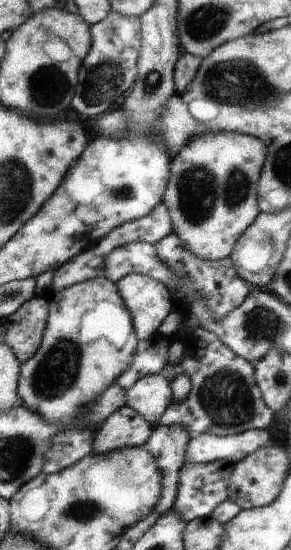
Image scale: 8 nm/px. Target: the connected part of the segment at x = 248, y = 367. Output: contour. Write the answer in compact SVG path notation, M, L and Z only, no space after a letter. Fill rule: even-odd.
M196 327L195 330L192 329L184 333L180 340L185 346L184 360L177 363L168 363L160 374L171 384L178 375L186 373L191 380L191 394L184 401L176 401L172 396L172 401L167 406L167 410L158 424L182 425L191 433L210 433L219 437L243 433L248 429L268 429L272 424L274 411L263 401L262 391L255 379L255 365L248 359L236 354L217 335L203 327Z

